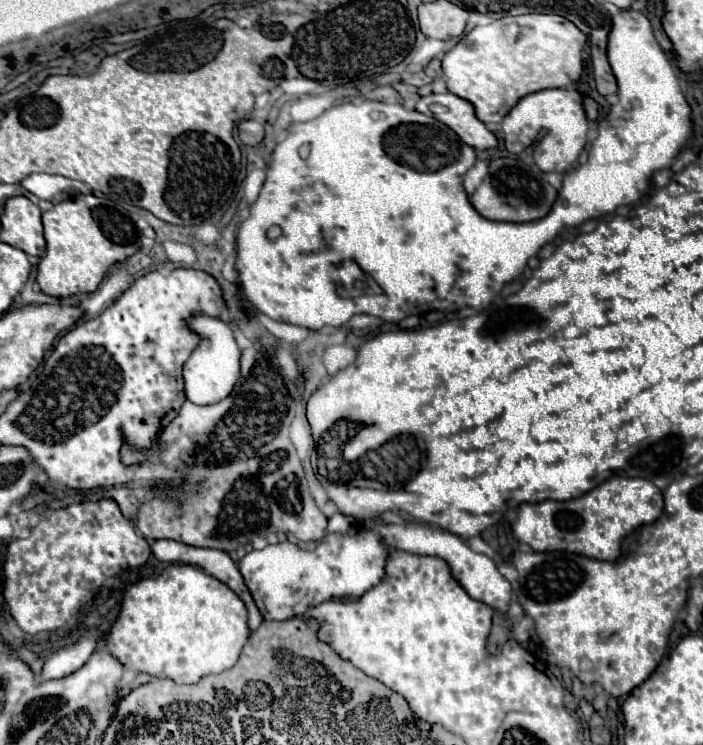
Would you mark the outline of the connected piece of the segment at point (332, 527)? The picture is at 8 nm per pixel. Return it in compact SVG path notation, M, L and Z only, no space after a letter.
M335 512L335 514L329 518L327 532L347 532L353 522L355 522L355 518L345 516L345 514L341 514L341 512Z

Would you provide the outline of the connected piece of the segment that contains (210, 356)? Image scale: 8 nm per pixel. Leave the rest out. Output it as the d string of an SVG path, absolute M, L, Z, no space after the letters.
M197 316L189 322L189 326L203 336L201 344L195 348L195 352L189 356L189 360L183 366L183 378L185 378L185 394L187 400L195 404L215 404L223 398L227 398L239 380L239 348L233 338L233 332L229 326L219 318L209 316Z

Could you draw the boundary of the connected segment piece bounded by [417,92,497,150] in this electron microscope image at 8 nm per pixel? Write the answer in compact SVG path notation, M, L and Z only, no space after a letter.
M451 92L429 94L425 98L419 98L417 112L433 116L439 122L447 124L465 144L473 146L475 150L497 146L495 134L489 132L481 120L477 120L473 106Z

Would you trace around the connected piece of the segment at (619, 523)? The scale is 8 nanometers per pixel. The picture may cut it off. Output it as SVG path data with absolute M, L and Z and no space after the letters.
M611 476L581 498L555 502L545 500L539 504L521 504L517 520L511 524L513 538L529 544L535 552L565 550L583 554L595 560L615 560L619 556L621 540L625 534L641 524L651 524L663 510L661 490L645 478Z

